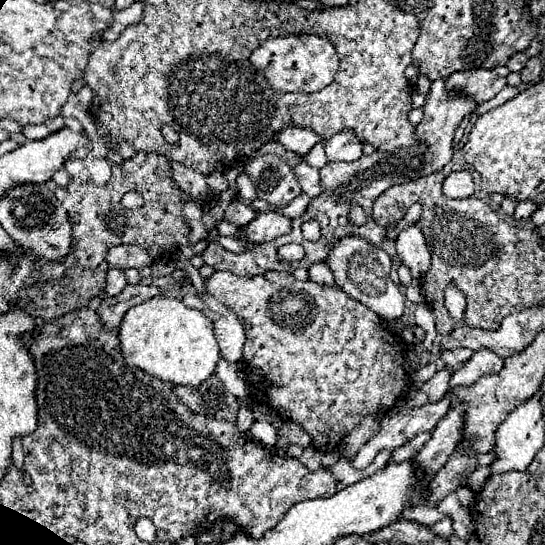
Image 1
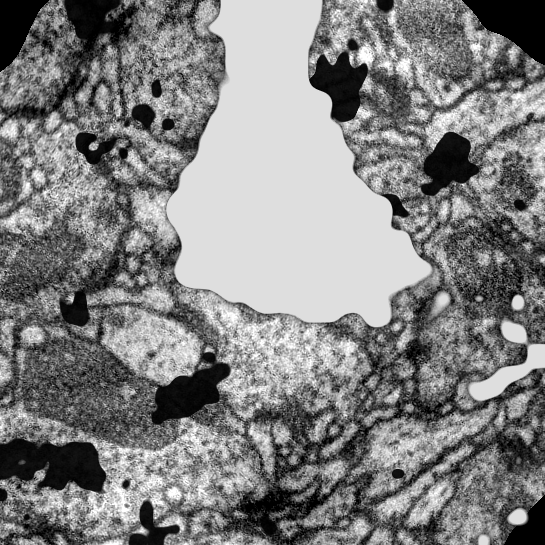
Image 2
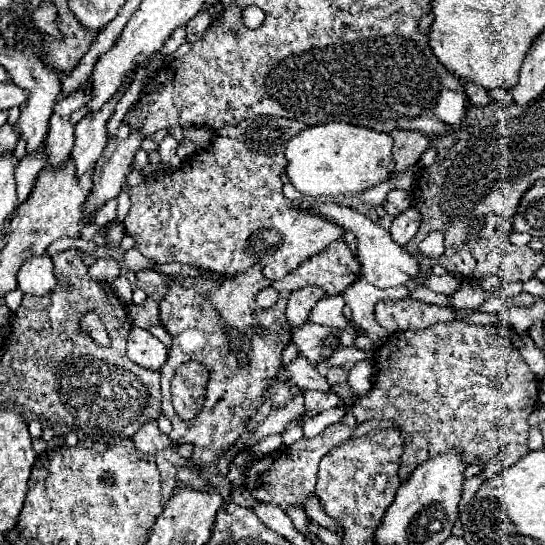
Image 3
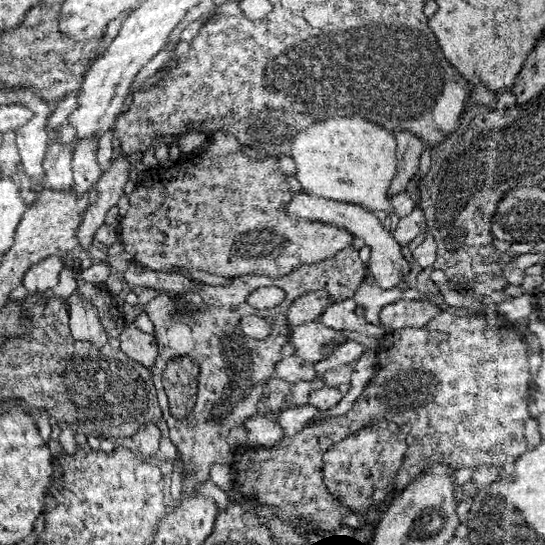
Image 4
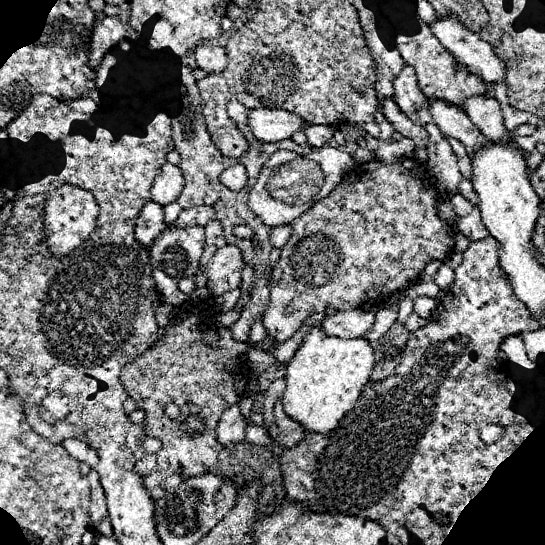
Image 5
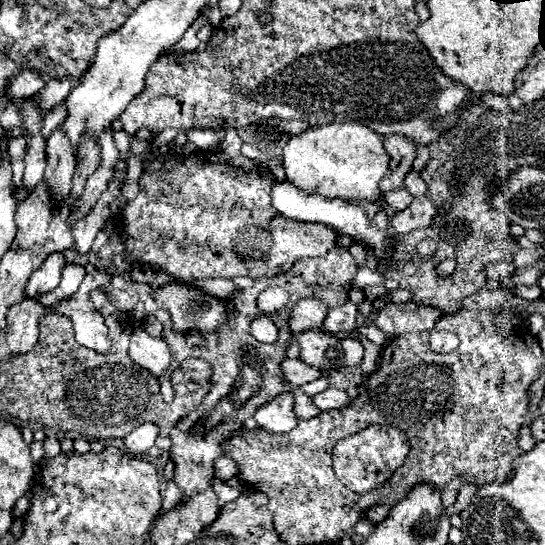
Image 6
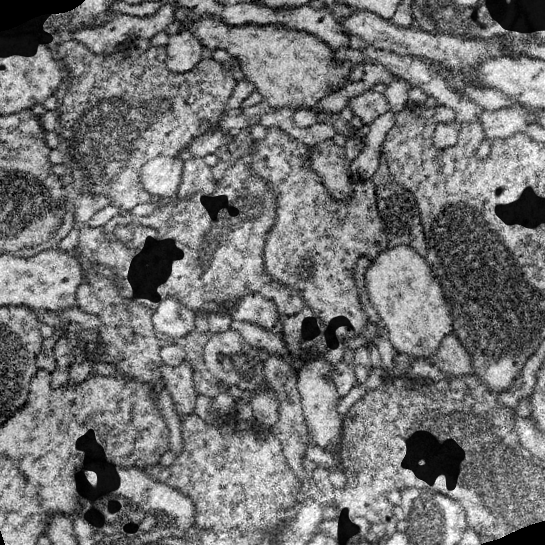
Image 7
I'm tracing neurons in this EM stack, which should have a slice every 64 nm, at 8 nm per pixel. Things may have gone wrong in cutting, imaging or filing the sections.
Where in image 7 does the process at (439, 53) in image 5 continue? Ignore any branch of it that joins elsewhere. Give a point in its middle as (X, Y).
(288, 67)

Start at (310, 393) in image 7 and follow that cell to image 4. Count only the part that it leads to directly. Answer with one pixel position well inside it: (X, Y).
(387, 263)

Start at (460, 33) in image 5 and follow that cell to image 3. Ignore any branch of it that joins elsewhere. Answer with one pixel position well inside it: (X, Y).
(0, 189)

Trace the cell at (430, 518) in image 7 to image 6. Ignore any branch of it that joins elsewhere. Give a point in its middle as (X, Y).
(534, 199)

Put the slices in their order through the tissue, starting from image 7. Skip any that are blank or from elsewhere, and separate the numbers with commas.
7, 2, 3, 4, 6, 1, 5

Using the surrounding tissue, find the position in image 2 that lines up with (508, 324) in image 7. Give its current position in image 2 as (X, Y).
(52, 379)

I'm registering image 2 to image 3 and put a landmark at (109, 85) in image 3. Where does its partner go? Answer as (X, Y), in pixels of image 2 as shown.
(306, 533)

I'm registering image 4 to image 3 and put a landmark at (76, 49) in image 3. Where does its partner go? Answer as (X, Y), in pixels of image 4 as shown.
(66, 71)

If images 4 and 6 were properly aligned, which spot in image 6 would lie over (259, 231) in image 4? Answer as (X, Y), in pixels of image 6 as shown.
(262, 228)

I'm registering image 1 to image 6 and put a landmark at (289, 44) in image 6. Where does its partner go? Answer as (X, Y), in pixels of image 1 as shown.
(149, 483)

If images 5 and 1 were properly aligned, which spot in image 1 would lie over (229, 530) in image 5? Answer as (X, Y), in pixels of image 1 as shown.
(22, 269)

